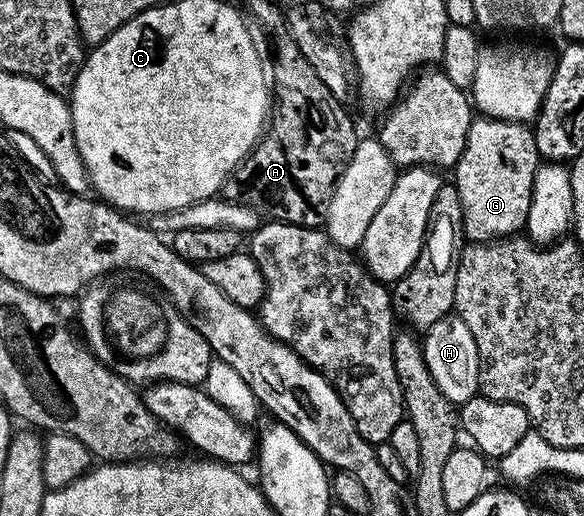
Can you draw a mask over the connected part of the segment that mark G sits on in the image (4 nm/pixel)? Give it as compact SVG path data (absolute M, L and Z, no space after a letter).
M484 117L474 118L473 124L467 129L467 143L463 145L463 155L459 157L459 161L455 168L455 174L457 174L455 186L459 193L461 208L463 209L463 217L461 218L460 226L463 228L464 238L475 243L487 243L502 237L516 236L518 232L524 228L525 222L527 221L528 209L531 204L533 175L536 173L538 166L539 156L535 149L535 137L533 136L532 130L530 130L526 124L512 123L511 121L503 121L502 119L487 119Z

